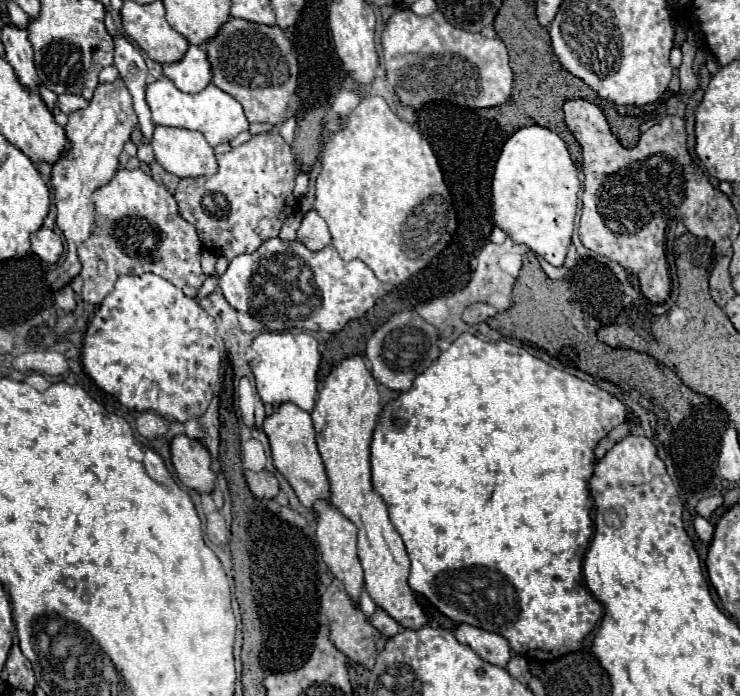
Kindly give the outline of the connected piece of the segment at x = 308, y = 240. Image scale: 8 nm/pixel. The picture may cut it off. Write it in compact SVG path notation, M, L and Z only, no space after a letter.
M310 210L300 228L298 228L298 240L312 252L318 252L330 244L330 232L326 222L318 216L316 210Z

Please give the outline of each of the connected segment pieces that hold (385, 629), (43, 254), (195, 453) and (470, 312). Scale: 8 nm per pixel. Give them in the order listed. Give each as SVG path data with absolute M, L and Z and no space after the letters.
M376 610L376 614L372 616L372 624L384 634L384 636L388 636L388 638L392 638L392 636L396 636L396 632L400 632L400 626L384 612L384 610Z
M40 228L38 232L34 232L30 236L30 242L32 242L32 252L42 262L48 262L48 264L56 264L64 252L64 244L60 236L48 228Z
M184 434L172 440L172 464L180 482L200 494L212 494L216 488L216 474L212 472L212 458L200 440Z
M472 304L464 310L462 320L466 324L480 324L480 322L486 322L488 318L492 318L494 314L496 314L496 308L492 308L490 304Z

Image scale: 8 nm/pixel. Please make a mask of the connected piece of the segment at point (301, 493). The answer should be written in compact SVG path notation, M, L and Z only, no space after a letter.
M284 402L274 410L274 414L266 416L266 420L262 424L262 430L270 440L272 462L276 466L276 470L290 482L290 486L294 488L302 506L312 508L314 500L328 498L330 496L328 478L326 478L326 472L324 472L322 458L320 458L318 448L316 448L316 440L314 440L316 432L314 432L310 414L302 408L298 408L292 402Z

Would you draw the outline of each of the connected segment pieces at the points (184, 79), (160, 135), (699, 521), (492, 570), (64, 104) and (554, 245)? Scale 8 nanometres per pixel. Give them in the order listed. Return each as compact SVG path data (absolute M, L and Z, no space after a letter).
M190 46L180 62L164 66L164 76L168 76L182 92L202 92L212 82L212 68L206 50L200 46Z
M156 126L150 144L156 162L178 178L212 176L218 172L214 150L200 132Z
M696 516L696 518L694 518L694 530L696 530L696 534L698 534L700 540L704 540L704 542L710 542L710 540L712 540L714 526L712 526L706 518Z
M472 334L458 336L452 346L440 354L436 364L432 364L414 380L412 390L400 394L384 408L382 418L374 430L370 450L372 486L386 502L390 520L406 544L412 562L408 578L412 590L424 594L450 620L466 622L504 636L512 652L518 652L522 656L534 654L536 658L536 654L544 652L550 656L546 660L556 660L556 656L566 656L568 652L580 648L592 626L602 618L602 606L584 590L582 578L582 558L594 534L594 524L590 518L594 500L588 488L588 480L592 478L596 464L594 448L614 426L622 424L624 420L626 408L610 392L562 370L556 370L544 360L532 356L526 348L508 342L484 342Z
M62 94L62 96L58 96L58 100L60 100L60 110L64 114L72 114L72 112L88 106L88 100L84 100L82 96L76 96L76 94Z
M542 126L520 128L502 146L492 178L494 224L516 244L528 246L552 266L562 266L574 232L580 180L562 138Z

